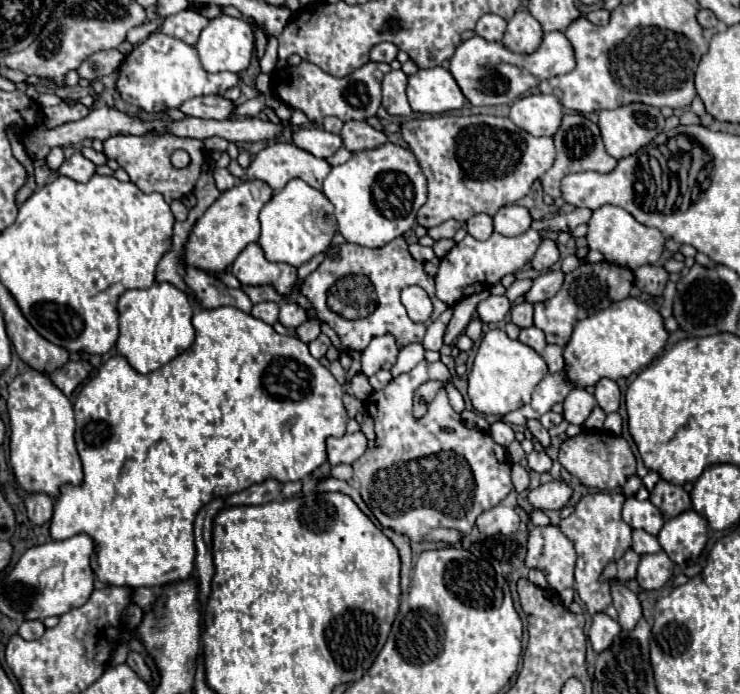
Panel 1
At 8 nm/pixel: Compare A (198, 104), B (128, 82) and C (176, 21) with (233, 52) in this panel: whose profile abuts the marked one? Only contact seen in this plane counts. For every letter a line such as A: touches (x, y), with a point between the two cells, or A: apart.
A: apart
B: touches (207, 70)
C: touches (200, 32)

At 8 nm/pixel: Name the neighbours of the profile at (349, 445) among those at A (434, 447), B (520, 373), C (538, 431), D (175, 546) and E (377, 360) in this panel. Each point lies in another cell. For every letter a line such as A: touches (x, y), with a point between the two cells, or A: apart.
A: touches (360, 457)
B: apart
C: apart
D: touches (325, 444)
E: apart

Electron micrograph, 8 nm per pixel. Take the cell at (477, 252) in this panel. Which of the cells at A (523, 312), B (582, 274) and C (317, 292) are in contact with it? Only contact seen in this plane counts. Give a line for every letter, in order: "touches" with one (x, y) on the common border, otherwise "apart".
A: apart
B: apart
C: touches (436, 295)

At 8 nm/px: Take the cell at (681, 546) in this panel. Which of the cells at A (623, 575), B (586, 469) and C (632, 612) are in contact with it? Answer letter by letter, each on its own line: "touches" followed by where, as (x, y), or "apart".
A: apart
B: apart
C: apart

